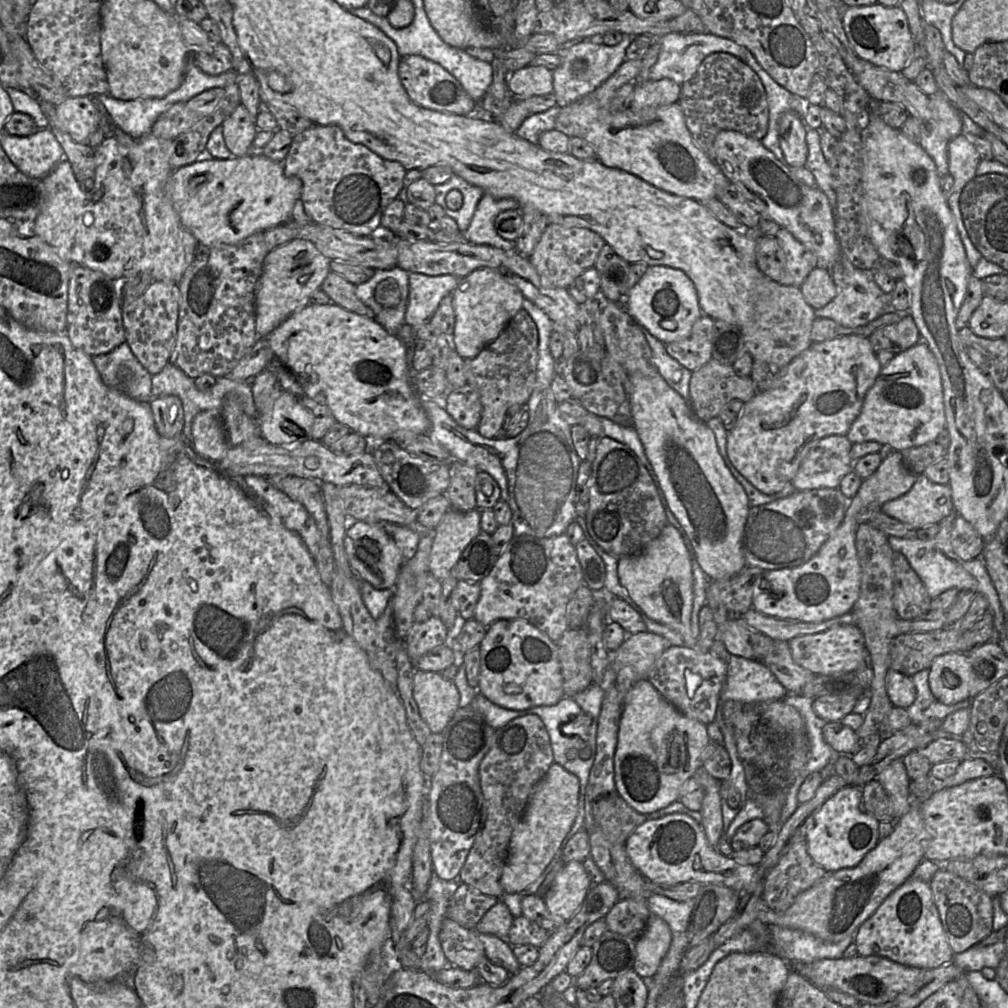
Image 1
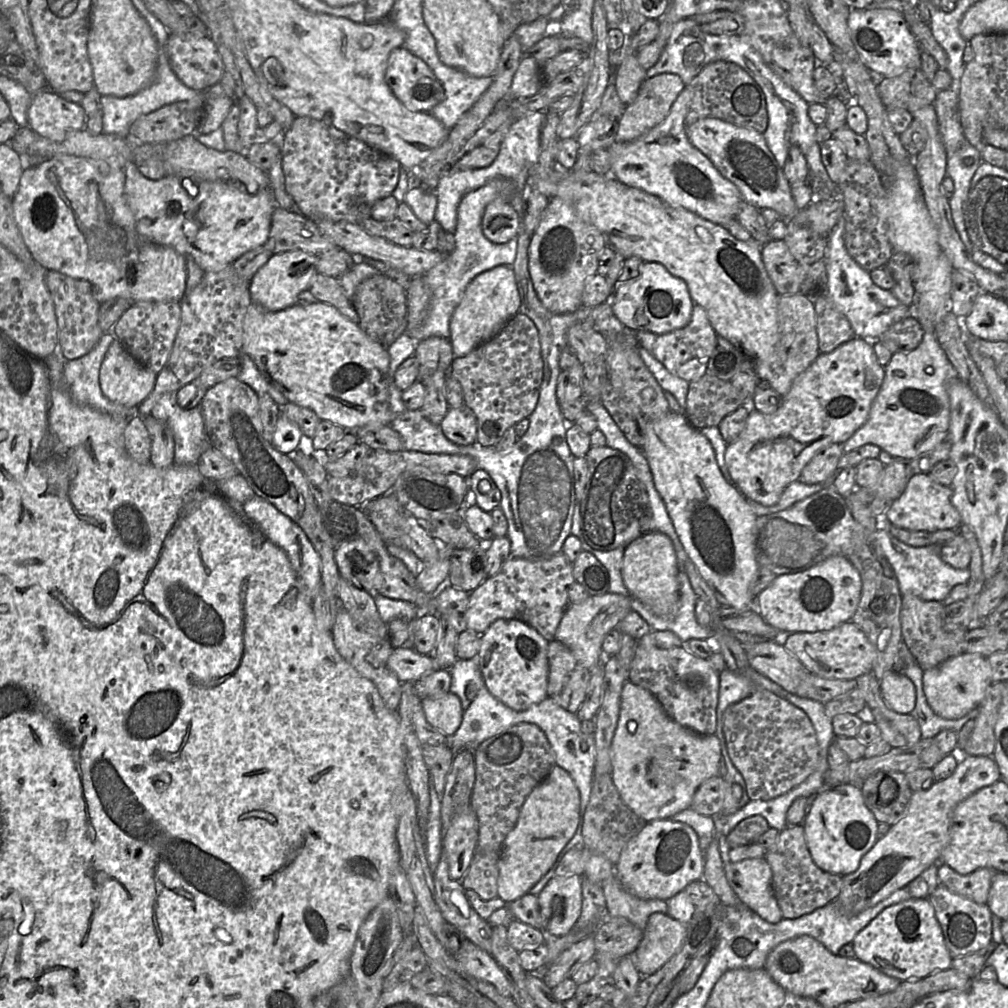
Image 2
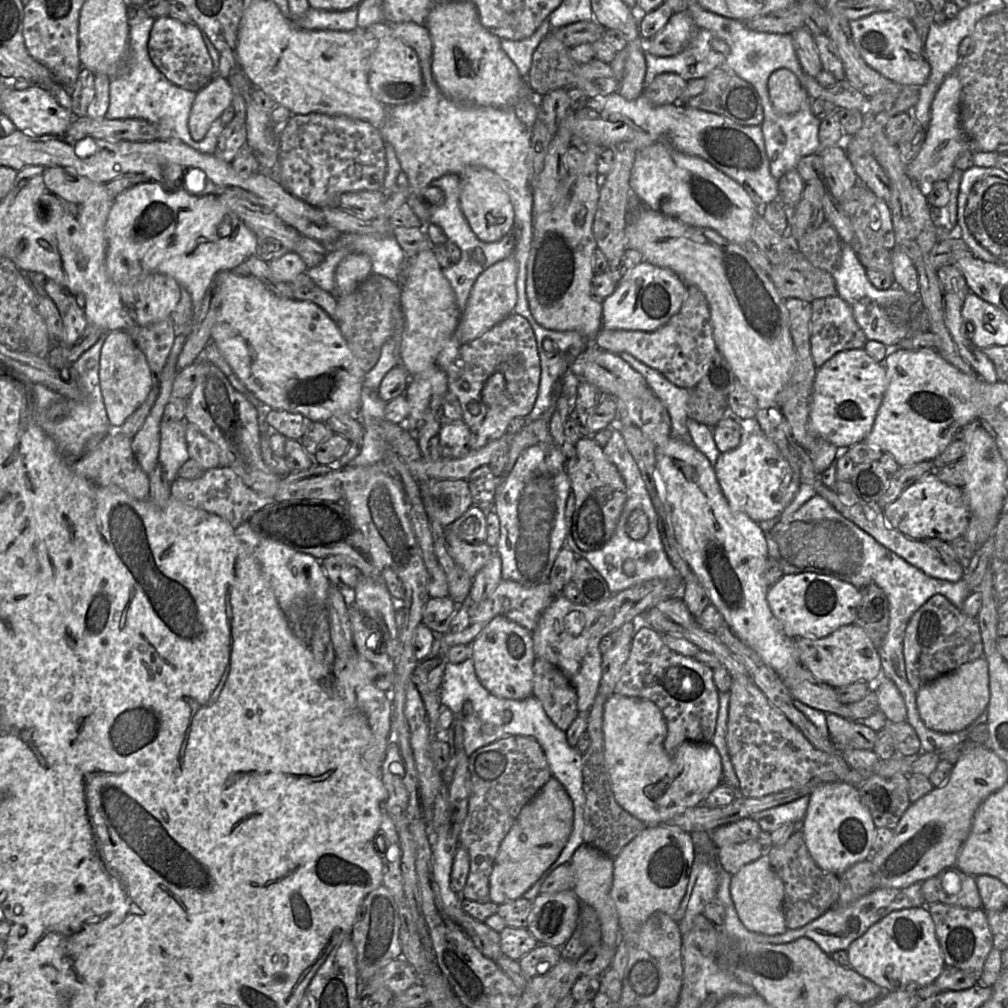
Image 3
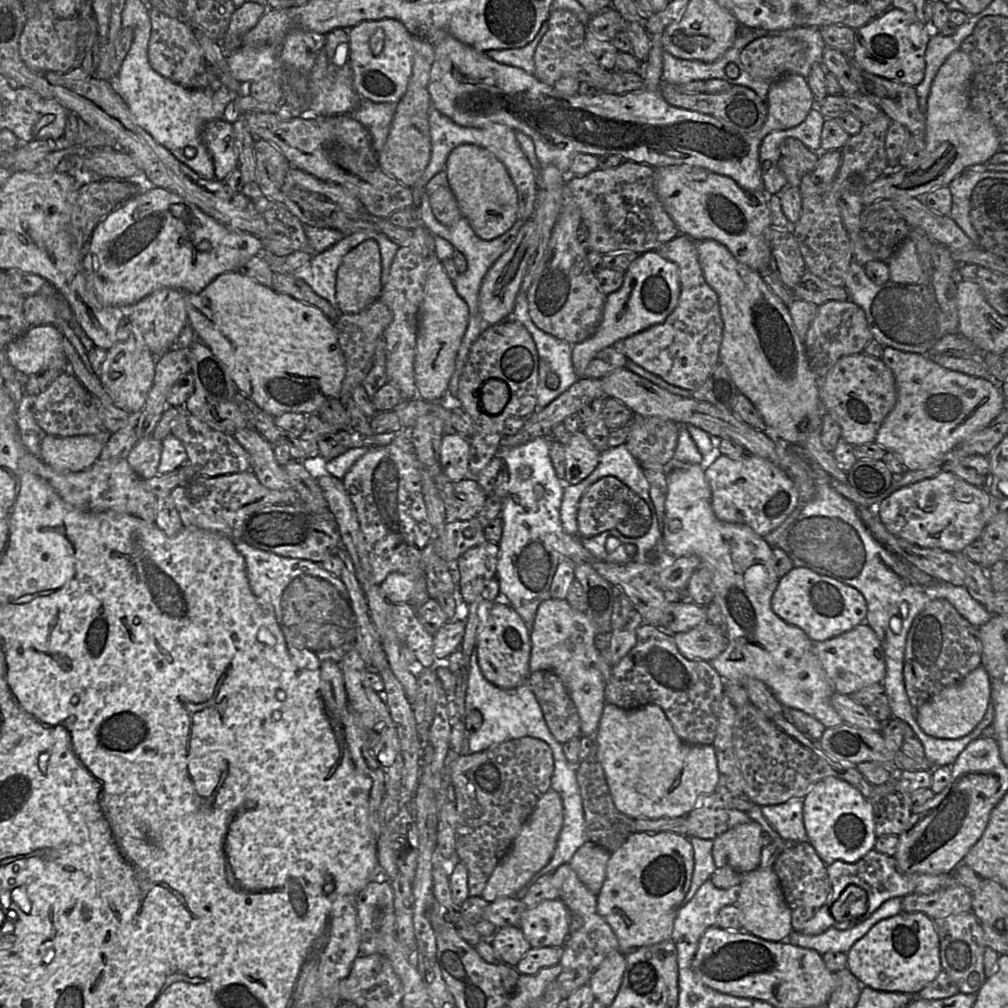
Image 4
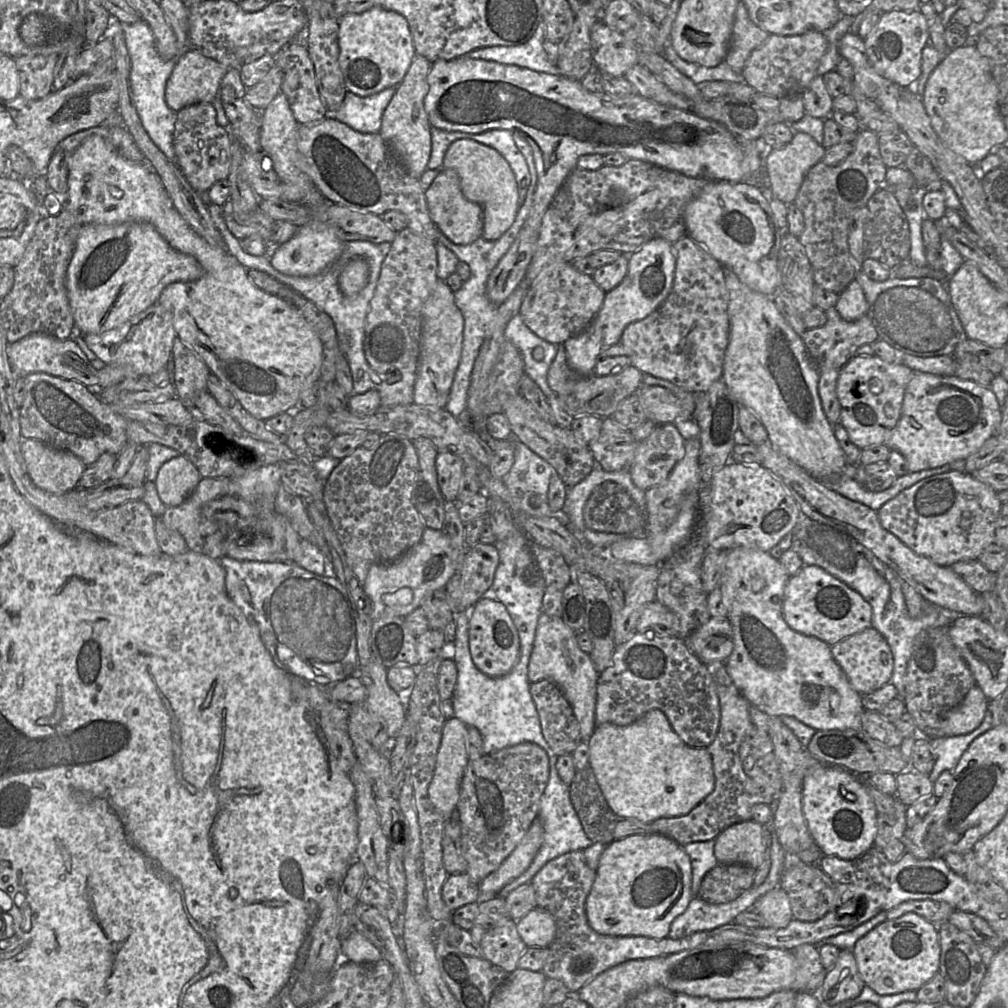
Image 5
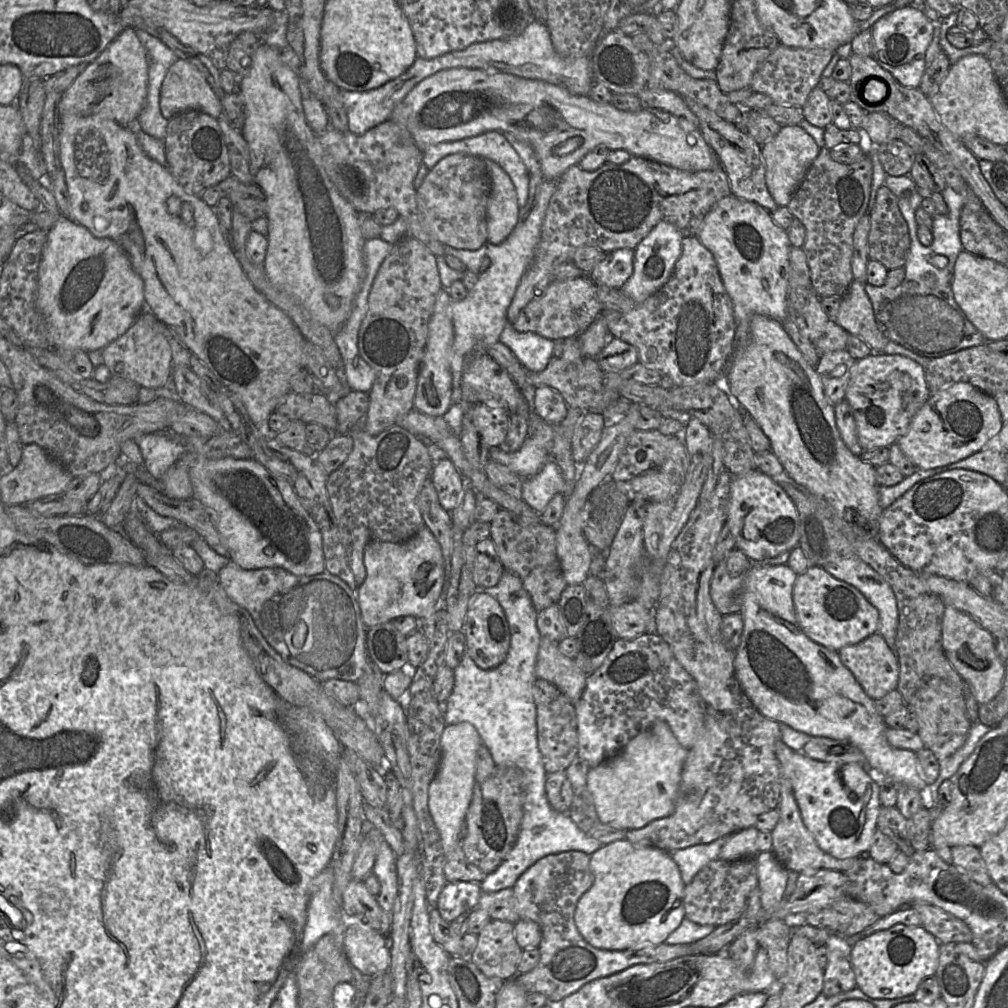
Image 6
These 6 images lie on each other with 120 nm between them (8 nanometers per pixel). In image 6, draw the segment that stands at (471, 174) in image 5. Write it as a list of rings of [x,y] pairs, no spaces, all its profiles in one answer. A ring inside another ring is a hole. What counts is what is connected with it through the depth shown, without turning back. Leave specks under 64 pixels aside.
[[[484,159],[490,177],[487,203],[487,242],[501,244],[517,224],[520,207],[515,186],[508,174],[494,161]]]

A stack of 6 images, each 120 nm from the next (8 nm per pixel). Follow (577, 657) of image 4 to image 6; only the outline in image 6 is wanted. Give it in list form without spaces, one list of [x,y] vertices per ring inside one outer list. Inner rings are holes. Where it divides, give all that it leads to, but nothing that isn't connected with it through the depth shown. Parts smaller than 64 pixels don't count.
[[[541,637],[535,674],[537,679],[544,679],[555,685],[573,704],[581,698],[588,675],[574,659],[561,654],[559,642]]]

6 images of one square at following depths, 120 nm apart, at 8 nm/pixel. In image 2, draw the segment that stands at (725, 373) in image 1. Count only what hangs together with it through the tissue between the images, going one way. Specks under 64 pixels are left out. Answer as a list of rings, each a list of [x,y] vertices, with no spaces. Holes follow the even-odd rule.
[[[705,373],[689,383],[684,414],[697,429],[718,426],[722,419],[744,402],[731,381]]]

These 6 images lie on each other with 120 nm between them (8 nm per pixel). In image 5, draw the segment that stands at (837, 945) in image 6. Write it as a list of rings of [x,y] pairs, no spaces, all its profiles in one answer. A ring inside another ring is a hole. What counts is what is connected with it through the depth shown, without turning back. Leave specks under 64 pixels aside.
[[[840,950],[836,964],[825,975],[817,998],[819,1001],[833,1006],[855,999],[860,995],[864,986],[853,952]]]

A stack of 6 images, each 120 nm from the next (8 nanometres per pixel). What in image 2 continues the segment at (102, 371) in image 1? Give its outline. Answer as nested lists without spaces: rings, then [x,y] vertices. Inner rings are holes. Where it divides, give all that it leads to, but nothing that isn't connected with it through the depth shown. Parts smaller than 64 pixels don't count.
[[[105,332],[94,348],[84,356],[65,362],[63,377],[73,400],[112,416],[126,418],[134,416],[136,409],[129,409],[110,401],[100,388],[99,373],[105,354],[116,336]]]

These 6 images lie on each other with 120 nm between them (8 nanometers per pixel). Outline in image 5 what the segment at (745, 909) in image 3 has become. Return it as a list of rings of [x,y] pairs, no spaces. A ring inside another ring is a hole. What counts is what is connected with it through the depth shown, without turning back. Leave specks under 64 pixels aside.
[[[779,886],[761,896],[751,912],[762,917],[766,928],[784,928],[794,919],[789,898]]]

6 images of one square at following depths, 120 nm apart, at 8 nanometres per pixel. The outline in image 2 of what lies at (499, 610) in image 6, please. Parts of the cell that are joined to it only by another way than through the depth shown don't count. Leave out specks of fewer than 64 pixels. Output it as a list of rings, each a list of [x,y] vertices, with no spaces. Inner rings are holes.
[[[497,619],[481,635],[477,656],[489,693],[515,711],[524,711],[547,699],[549,641],[533,627],[517,619]]]

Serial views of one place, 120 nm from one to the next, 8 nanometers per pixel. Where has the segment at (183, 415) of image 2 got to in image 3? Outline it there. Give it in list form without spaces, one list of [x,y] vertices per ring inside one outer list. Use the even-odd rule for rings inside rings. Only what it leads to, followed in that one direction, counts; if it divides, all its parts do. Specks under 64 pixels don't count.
[[[162,421],[160,424],[160,446],[158,463],[168,480],[175,481],[178,470],[189,459],[186,428],[188,421]]]

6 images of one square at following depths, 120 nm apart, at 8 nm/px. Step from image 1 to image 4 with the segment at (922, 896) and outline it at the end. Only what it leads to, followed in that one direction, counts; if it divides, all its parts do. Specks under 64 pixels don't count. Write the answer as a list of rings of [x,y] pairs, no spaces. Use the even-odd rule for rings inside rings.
[[[900,912],[881,920],[851,947],[847,960],[847,968],[863,987],[916,996],[941,971],[934,921],[921,912]]]

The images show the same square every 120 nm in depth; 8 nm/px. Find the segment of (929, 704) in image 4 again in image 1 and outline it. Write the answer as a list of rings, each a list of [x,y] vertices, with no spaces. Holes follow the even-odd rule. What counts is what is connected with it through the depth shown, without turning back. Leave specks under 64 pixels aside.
[[[948,652],[936,657],[930,667],[928,683],[933,696],[946,705],[971,700],[971,664],[966,653]]]

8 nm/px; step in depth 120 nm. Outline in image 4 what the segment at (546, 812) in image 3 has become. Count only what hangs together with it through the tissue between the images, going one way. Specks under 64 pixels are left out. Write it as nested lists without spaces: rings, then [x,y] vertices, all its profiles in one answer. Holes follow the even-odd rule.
[[[550,788],[538,800],[511,847],[494,868],[481,897],[489,903],[503,897],[513,897],[538,871],[549,863],[562,826],[562,799],[559,793]]]

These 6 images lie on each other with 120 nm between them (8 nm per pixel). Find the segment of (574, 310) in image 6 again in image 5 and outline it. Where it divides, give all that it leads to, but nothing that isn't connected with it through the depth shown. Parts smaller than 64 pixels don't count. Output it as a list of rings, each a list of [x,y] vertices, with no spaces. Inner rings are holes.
[[[572,263],[552,264],[544,268],[529,287],[519,314],[537,336],[552,344],[562,345],[591,324],[603,305],[605,295],[606,292],[590,275],[581,273]]]

